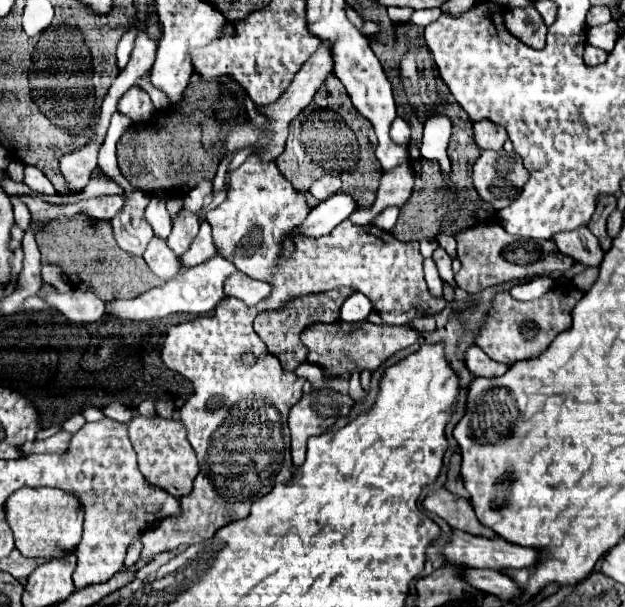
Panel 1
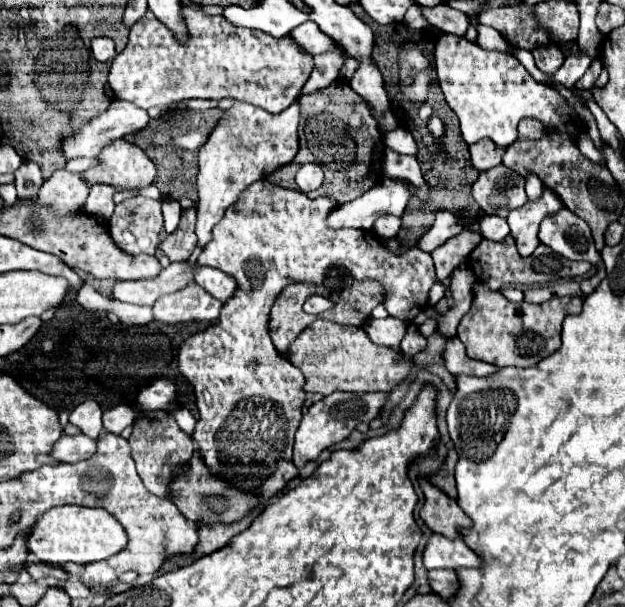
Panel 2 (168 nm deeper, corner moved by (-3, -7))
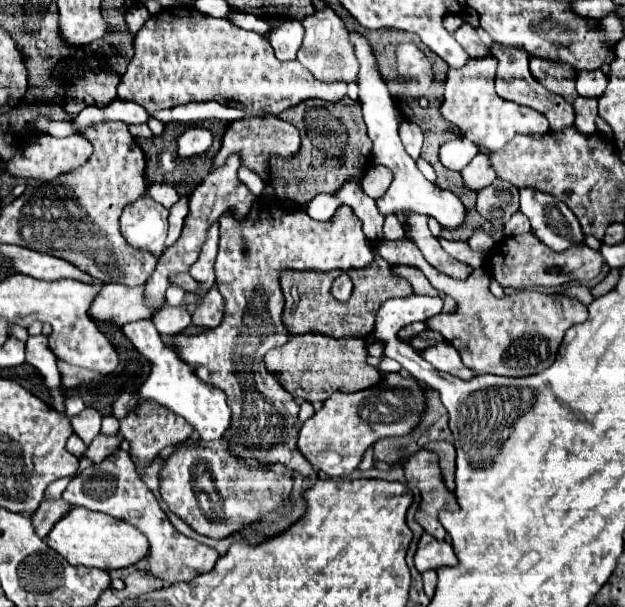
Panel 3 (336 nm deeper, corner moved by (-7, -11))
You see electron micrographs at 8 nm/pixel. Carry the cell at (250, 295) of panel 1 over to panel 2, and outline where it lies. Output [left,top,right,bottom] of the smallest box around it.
[193,267,237,303]

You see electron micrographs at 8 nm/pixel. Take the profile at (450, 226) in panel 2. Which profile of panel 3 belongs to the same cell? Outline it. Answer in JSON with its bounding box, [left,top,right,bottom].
[377,239,587,377]

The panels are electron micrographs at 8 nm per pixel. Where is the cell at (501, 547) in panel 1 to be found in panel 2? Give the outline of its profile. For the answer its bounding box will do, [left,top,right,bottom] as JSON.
[423,535,483,569]

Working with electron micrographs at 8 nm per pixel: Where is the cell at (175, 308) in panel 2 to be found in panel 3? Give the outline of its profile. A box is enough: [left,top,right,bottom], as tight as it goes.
[191,287,223,327]

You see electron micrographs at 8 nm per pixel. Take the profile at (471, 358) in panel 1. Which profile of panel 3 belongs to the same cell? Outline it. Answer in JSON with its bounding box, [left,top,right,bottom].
[421,341,473,379]

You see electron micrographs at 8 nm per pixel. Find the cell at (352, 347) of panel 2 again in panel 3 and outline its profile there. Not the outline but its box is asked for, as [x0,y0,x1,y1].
[265,333,383,403]

